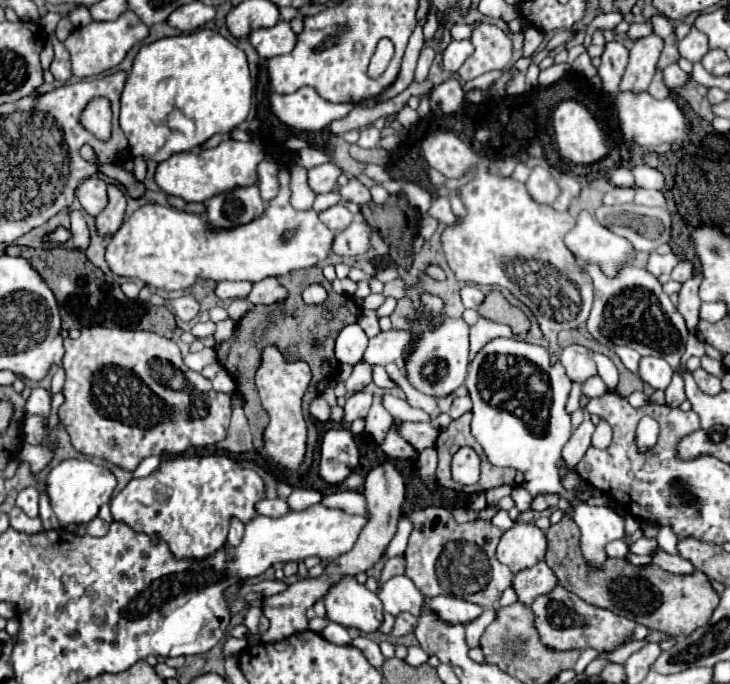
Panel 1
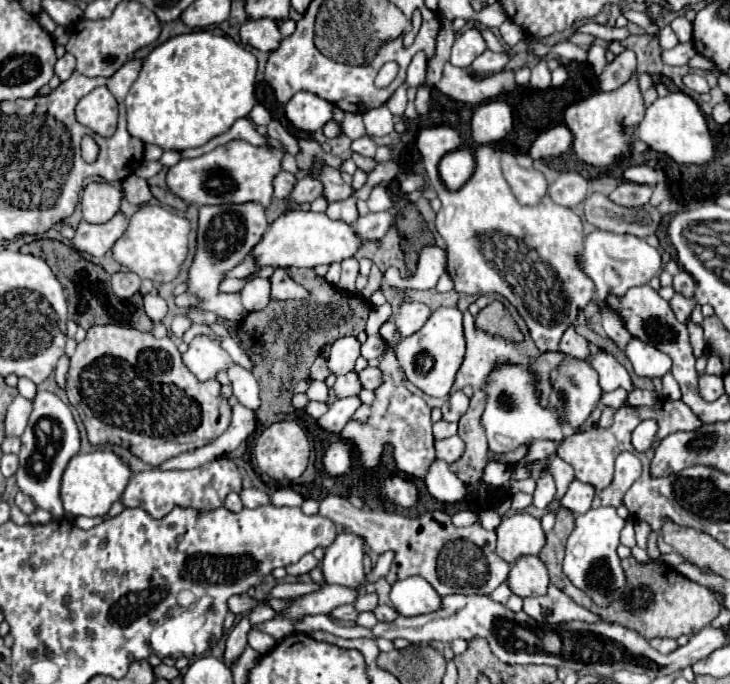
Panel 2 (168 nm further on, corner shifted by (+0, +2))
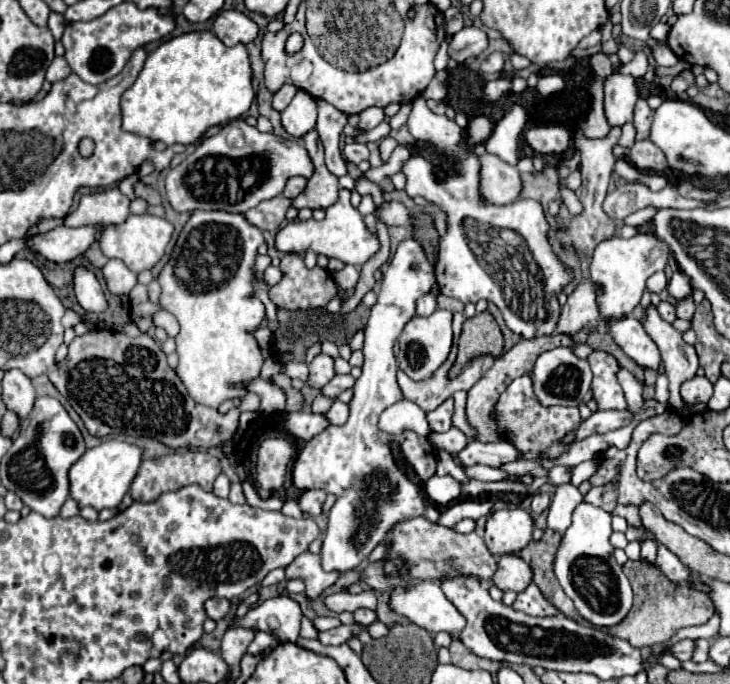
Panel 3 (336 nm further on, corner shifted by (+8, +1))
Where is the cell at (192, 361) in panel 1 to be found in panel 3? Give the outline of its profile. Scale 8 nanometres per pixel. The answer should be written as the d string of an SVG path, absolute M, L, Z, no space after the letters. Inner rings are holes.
M195 211L183 227L169 263L159 275L161 307L171 311L181 325L181 331L175 337L179 355L179 365L175 371L189 395L197 403L213 409L217 409L225 399L243 397L247 393L245 389L231 389L229 385L247 383L259 377L259 369L263 365L259 345L253 339L253 329L265 321L265 307L257 297L253 297L255 291L251 267L255 263L259 245L263 245L263 231L251 225L245 215L227 211Z

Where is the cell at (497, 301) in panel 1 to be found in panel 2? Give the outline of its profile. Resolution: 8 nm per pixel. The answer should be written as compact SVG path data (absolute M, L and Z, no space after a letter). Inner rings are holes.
M493 302L485 306L477 316L475 316L475 326L487 334L501 336L511 342L521 342L523 334L519 332L515 320L509 316L505 306L501 302Z

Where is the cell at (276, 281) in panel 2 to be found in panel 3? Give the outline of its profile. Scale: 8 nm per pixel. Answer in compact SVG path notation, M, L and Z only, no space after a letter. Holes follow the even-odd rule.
M283 255L279 269L283 271L283 279L269 289L269 299L277 307L285 309L311 309L325 307L329 299L335 295L333 277L315 267L307 269L303 259L297 255Z

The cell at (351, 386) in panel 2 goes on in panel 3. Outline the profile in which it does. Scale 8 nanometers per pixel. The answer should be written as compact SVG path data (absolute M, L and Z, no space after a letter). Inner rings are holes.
M321 393L321 395L317 395L315 401L313 401L313 411L325 415L325 413L331 409L333 403L335 403L335 397L323 397L323 393Z

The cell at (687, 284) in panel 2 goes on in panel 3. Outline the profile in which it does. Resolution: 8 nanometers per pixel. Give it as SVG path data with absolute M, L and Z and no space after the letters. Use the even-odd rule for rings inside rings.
M687 295L687 297L679 299L679 301L675 303L675 309L677 309L677 315L679 315L679 317L683 317L683 319L691 319L691 317L693 317L693 313L695 313L693 297L691 297L691 295Z

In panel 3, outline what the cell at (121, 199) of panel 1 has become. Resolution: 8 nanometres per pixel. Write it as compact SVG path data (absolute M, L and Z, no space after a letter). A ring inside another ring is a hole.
M55 227L53 231L33 237L27 241L27 247L41 253L45 259L55 263L65 263L75 257L81 257L97 241L95 227Z

